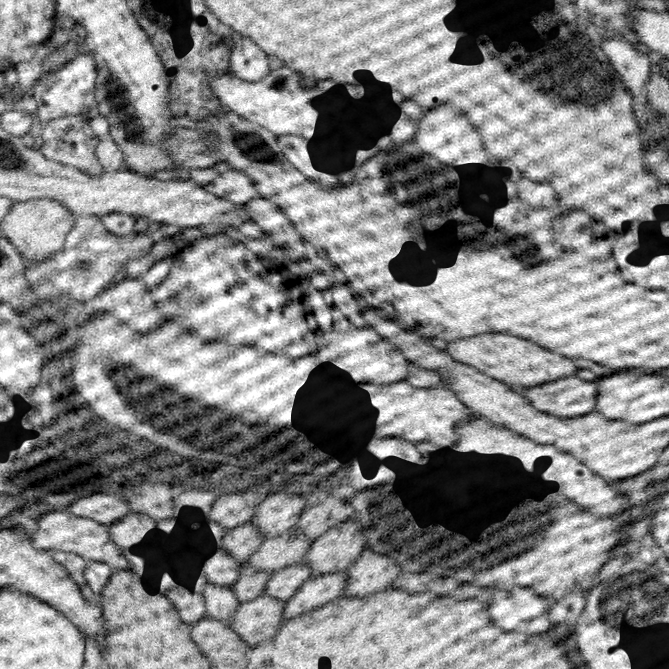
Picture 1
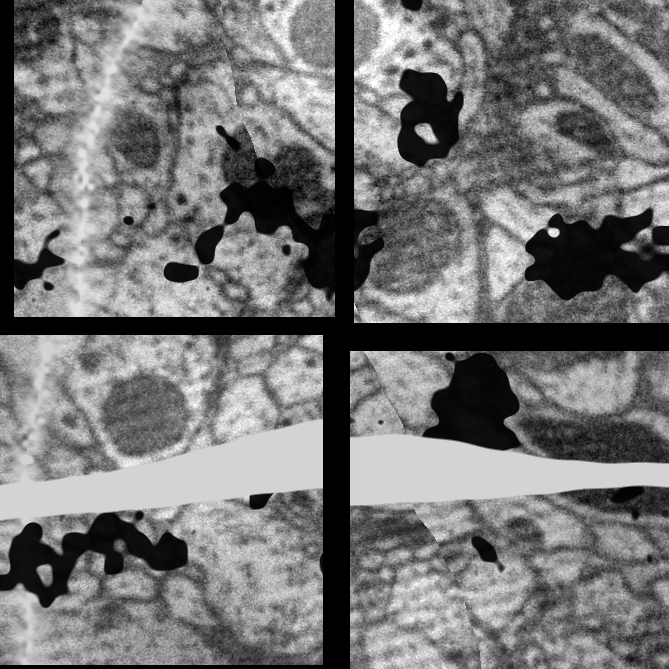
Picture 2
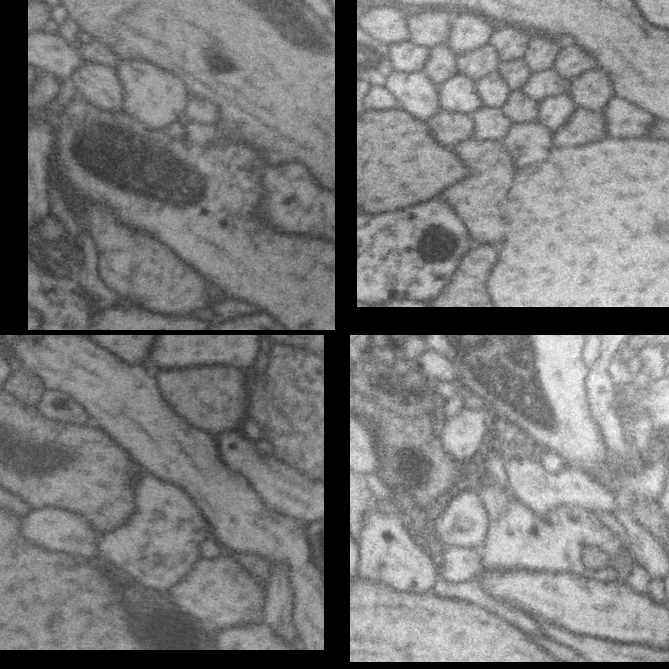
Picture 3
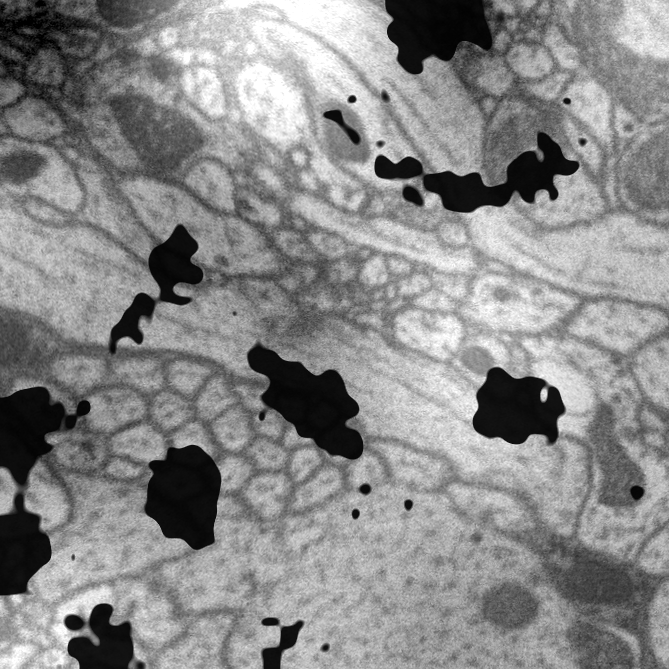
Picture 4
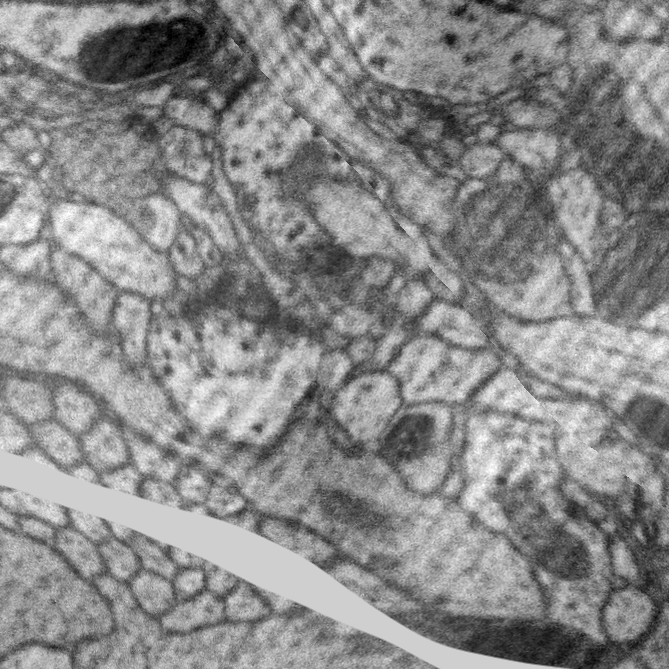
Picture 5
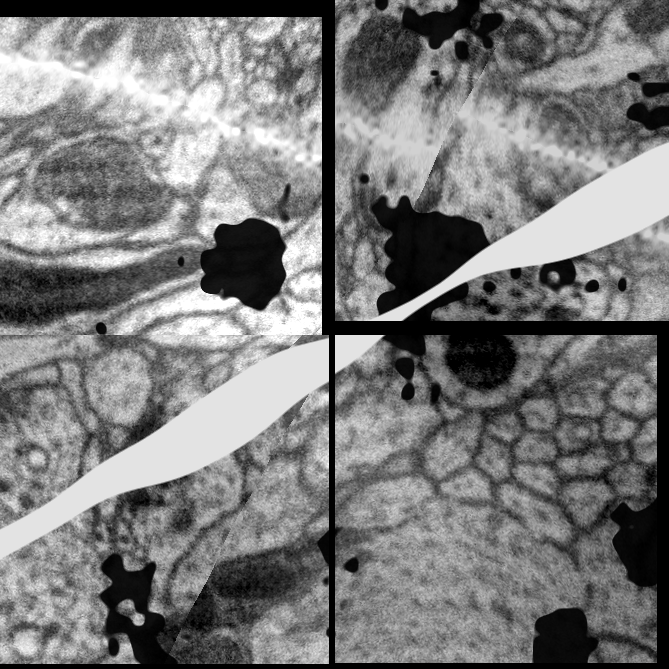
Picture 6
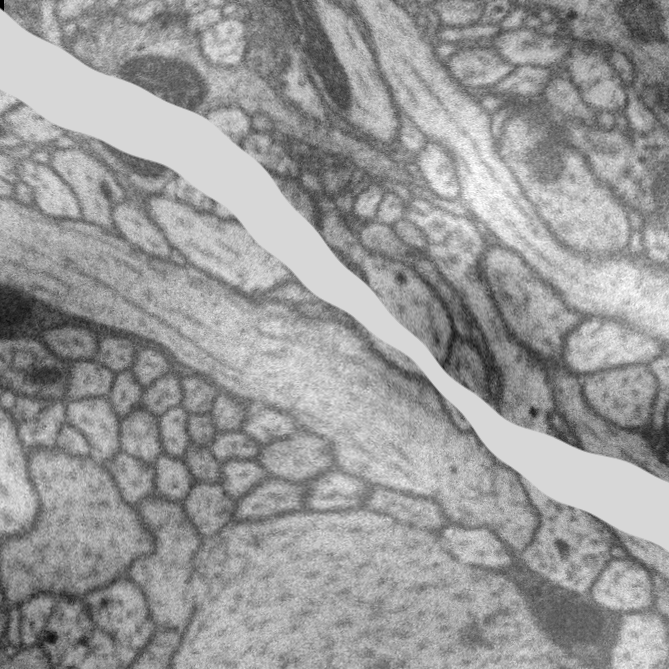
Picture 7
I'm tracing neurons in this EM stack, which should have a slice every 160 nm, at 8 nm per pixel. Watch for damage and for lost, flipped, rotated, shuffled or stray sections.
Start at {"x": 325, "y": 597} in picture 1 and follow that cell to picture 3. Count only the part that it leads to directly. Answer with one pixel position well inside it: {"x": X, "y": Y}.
{"x": 584, "y": 126}

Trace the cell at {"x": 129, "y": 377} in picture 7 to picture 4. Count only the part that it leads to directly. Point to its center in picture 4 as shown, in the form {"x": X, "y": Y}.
{"x": 170, "y": 412}

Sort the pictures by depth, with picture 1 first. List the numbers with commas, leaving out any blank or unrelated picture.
1, 3, 7, 4, 5, 6, 2

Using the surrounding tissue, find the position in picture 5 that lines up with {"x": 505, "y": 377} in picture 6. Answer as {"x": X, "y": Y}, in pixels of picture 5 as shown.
{"x": 217, "y": 456}

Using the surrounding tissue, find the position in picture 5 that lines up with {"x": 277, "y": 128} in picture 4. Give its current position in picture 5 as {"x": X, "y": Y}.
{"x": 226, "y": 181}

